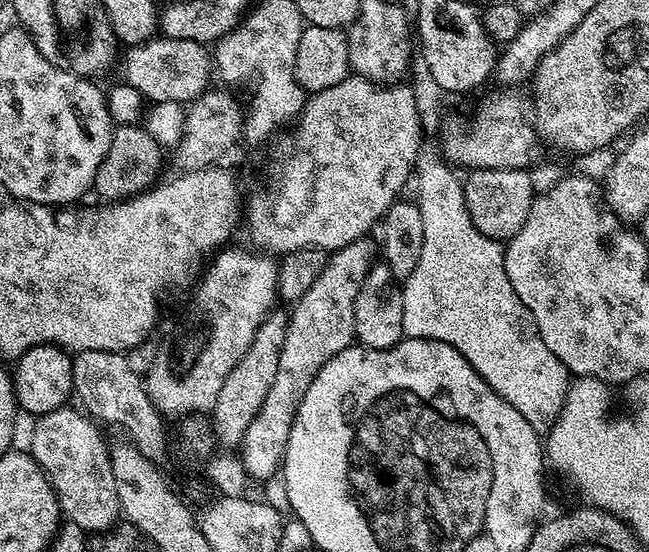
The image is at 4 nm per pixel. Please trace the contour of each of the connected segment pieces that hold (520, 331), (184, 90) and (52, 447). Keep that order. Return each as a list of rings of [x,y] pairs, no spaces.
[[[425,143],[421,147],[420,154],[416,158],[414,184],[416,180],[416,192],[420,195],[418,203],[422,214],[422,254],[418,254],[418,266],[414,266],[414,274],[410,274],[410,278],[403,281],[402,284],[402,295],[404,297],[402,326],[404,327],[404,336],[409,340],[433,340],[456,350],[493,391],[498,393],[510,406],[514,406],[514,410],[518,410],[518,414],[522,414],[522,418],[526,418],[526,422],[530,422],[530,426],[536,433],[547,434],[554,426],[556,419],[560,417],[560,411],[564,405],[564,394],[567,392],[570,383],[570,373],[560,364],[558,358],[546,348],[546,343],[542,342],[542,338],[539,337],[539,332],[530,313],[522,306],[518,294],[514,294],[514,286],[510,286],[510,278],[506,278],[504,250],[501,243],[483,236],[470,222],[470,216],[466,210],[464,185],[461,177],[459,175],[456,177],[454,171],[456,170],[442,157],[441,149],[437,145],[435,148],[434,145]]]
[[[153,38],[142,44],[131,45],[127,52],[123,79],[145,101],[187,106],[209,91],[208,79],[212,80],[214,76],[213,61],[209,49],[196,40]]]
[[[65,406],[49,416],[39,417],[37,424],[40,425],[32,436],[30,455],[48,476],[61,513],[77,523],[85,534],[107,534],[116,528],[122,516],[110,450],[100,437],[101,429],[83,411],[75,410]]]

